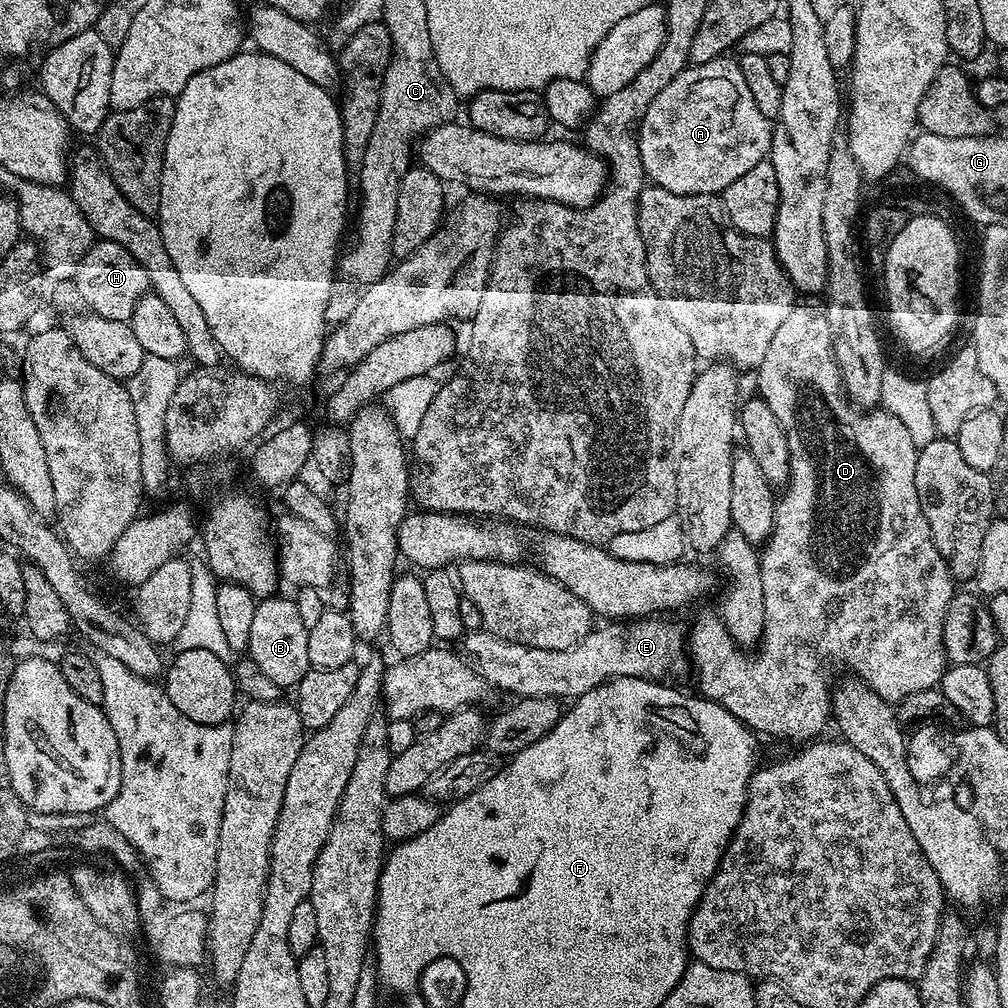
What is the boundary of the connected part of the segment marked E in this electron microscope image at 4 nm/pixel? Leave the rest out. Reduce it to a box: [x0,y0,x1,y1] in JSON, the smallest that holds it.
[462,619,687,700]

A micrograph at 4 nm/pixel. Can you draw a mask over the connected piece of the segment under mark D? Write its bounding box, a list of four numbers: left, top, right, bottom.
[690,302,954,738]

